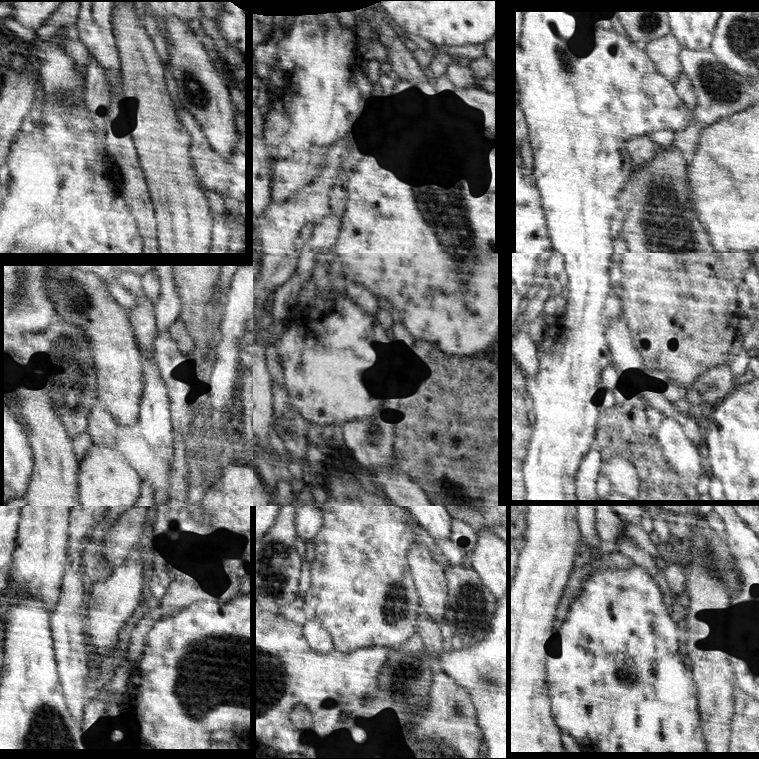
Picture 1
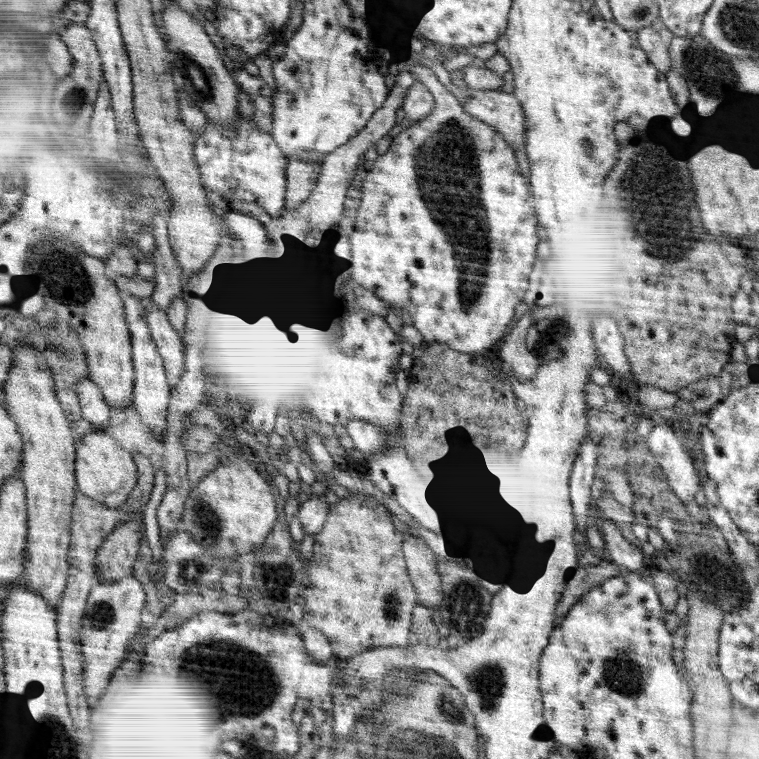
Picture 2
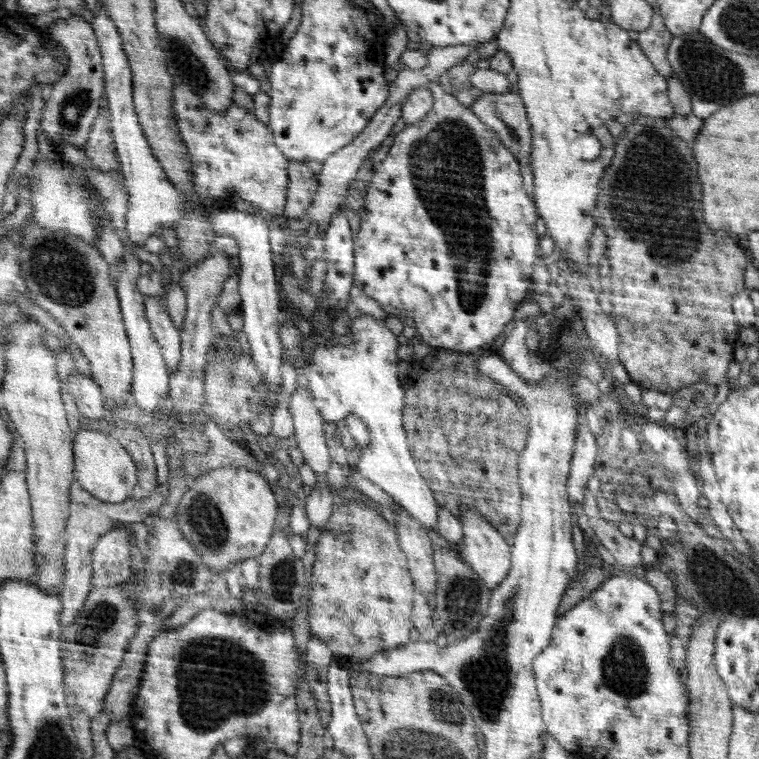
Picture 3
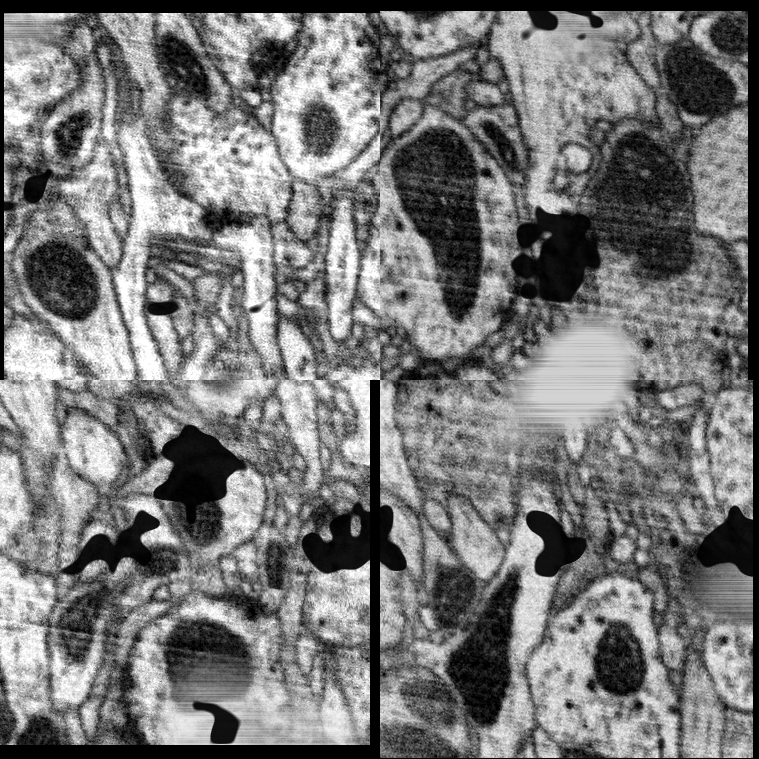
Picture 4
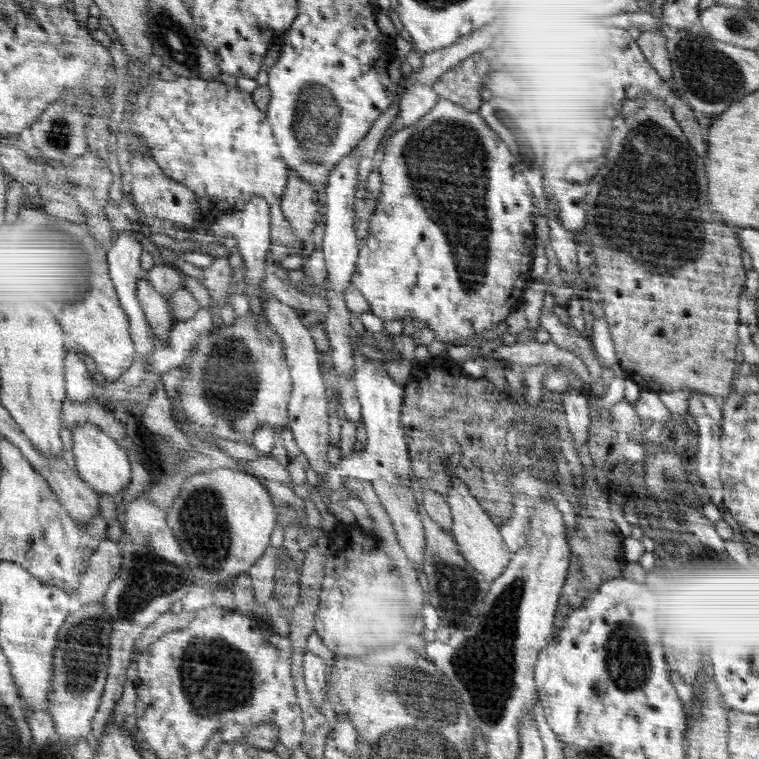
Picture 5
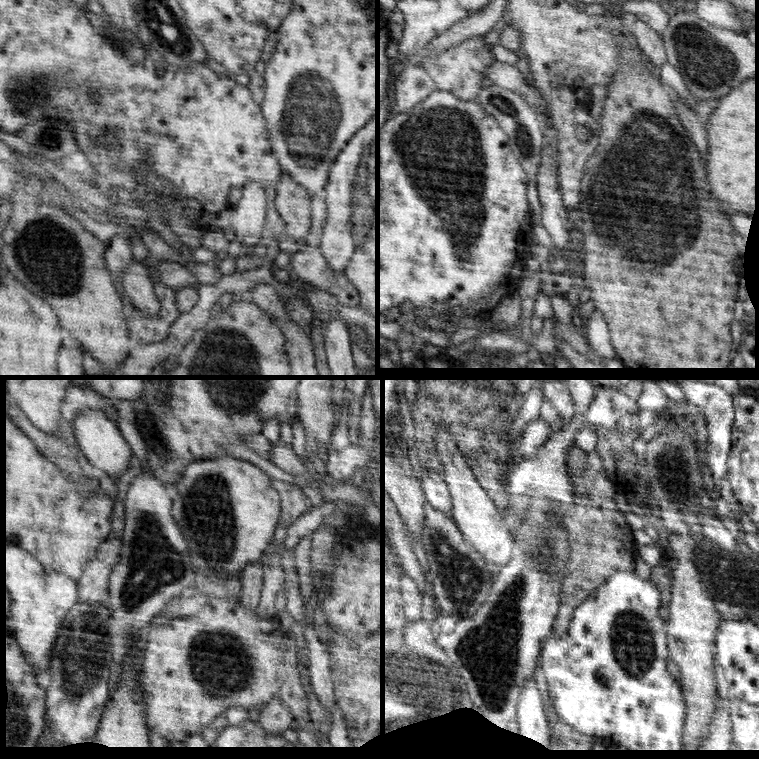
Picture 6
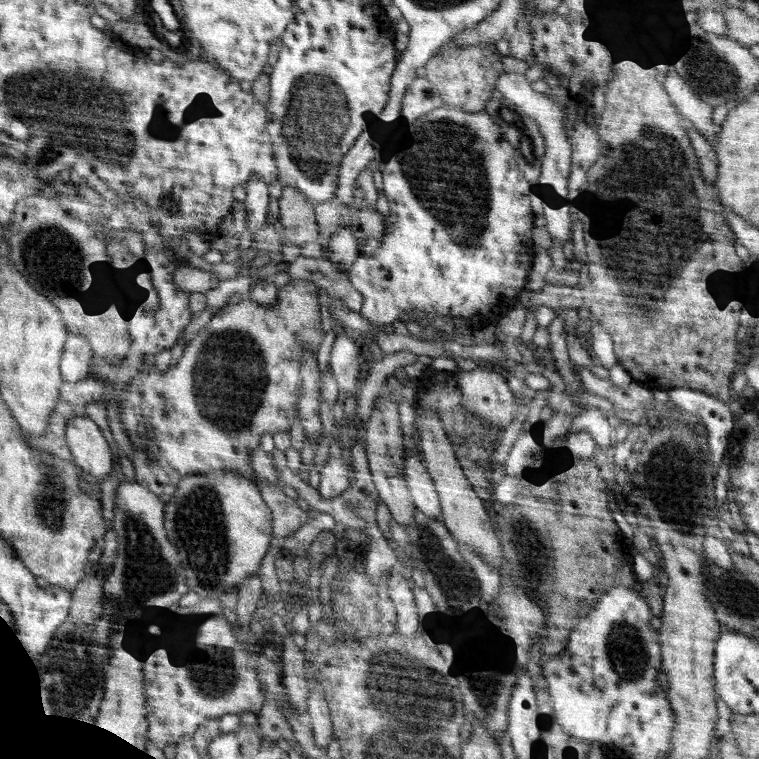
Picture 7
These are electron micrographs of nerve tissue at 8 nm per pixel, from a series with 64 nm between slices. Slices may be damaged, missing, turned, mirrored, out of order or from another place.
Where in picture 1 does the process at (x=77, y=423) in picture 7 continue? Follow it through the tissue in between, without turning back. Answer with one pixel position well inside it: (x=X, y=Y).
(x=110, y=488)

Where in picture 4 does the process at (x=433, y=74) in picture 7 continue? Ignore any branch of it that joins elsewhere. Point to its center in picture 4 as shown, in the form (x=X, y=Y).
(x=447, y=95)

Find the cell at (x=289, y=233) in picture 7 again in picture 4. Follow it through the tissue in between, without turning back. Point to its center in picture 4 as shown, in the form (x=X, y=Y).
(x=305, y=217)

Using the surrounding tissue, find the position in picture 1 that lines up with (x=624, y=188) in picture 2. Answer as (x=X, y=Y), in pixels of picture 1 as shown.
(x=633, y=200)

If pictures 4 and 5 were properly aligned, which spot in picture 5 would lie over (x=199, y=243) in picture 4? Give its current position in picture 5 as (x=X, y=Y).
(x=195, y=230)

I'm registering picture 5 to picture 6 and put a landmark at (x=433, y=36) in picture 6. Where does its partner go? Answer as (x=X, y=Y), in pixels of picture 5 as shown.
(x=437, y=48)

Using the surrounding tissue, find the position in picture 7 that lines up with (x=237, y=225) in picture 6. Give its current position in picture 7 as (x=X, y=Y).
(x=242, y=230)

